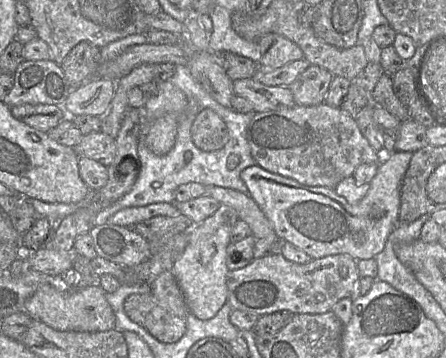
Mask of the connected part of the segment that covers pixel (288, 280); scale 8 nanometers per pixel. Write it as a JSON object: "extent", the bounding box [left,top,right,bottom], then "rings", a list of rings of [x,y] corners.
{"extent":[227,253,360,316],"rings":[[[281,253],[253,259],[247,266],[229,271],[227,274],[228,302],[233,310],[251,312],[259,316],[274,312],[291,314],[323,314],[331,311],[342,298],[355,297],[355,288],[360,274],[357,261],[349,255],[335,254],[322,258],[311,259],[299,264],[287,260]]]}

